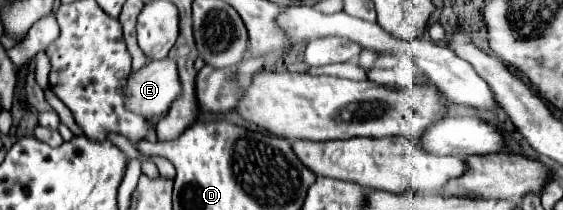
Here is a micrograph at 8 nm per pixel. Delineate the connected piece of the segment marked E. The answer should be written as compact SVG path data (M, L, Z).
M164 58L130 72L124 84L124 106L146 120L160 118L170 110L170 104L178 94L180 80L176 62Z

